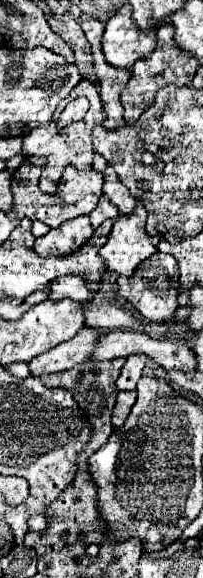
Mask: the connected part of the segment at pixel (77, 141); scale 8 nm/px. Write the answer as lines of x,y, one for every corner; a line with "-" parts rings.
80,80
80,84
70,94
70,98
80,98
80,96
90,100
90,110
86,112
82,122
74,122
66,130
58,130
58,124
52,120
50,124
38,126
28,136
24,136
24,154
28,154
28,156
46,156
46,160
48,160
48,164
44,166
44,172
40,176
40,190
46,192
46,194
56,192
56,184
58,184
58,180
62,176
62,170
66,166
74,166
78,170
86,170
88,166
92,166
94,150
92,150
90,134
92,134
92,128
96,124
100,124
106,116
104,116
104,110
102,110
102,100
100,100
98,88
90,80

